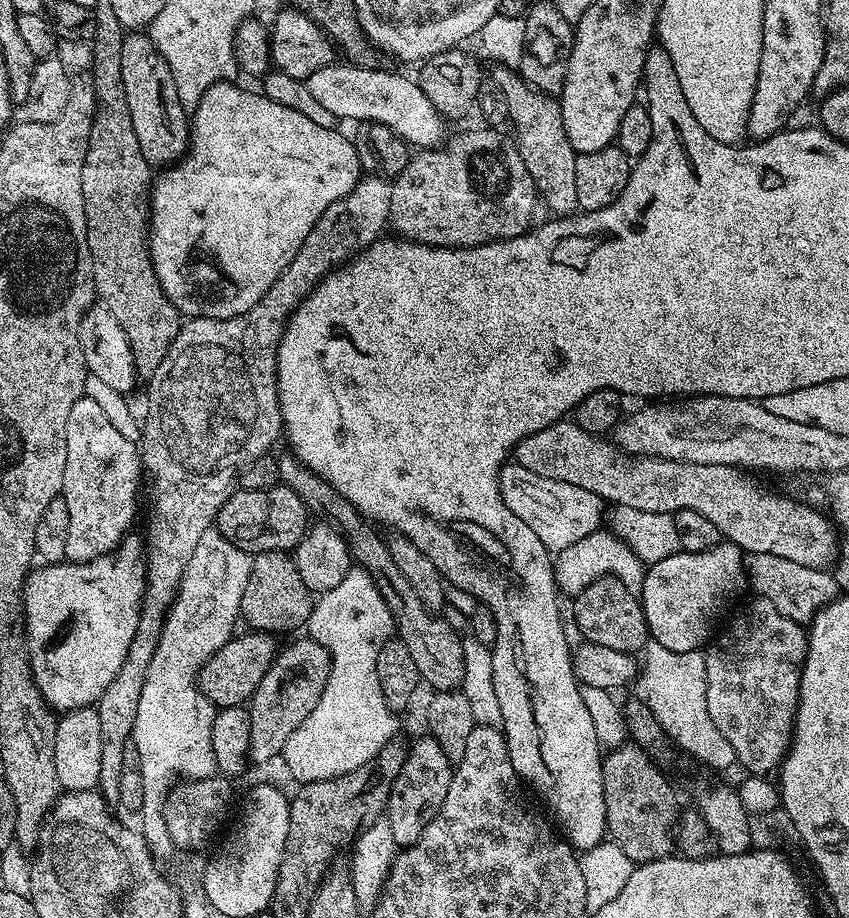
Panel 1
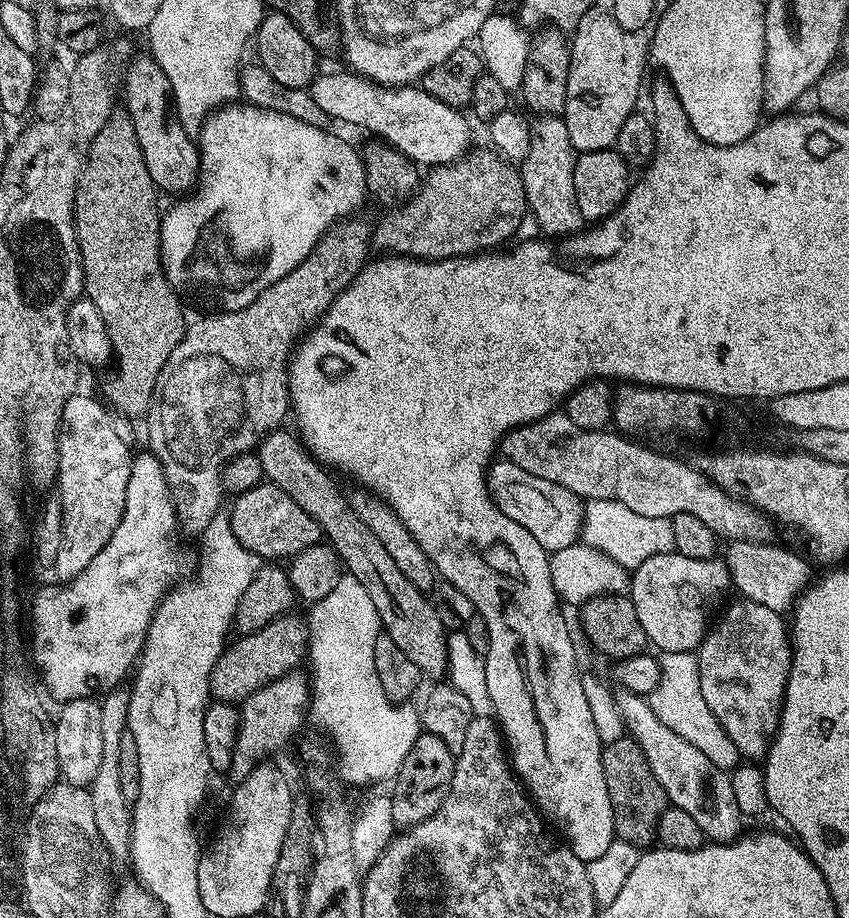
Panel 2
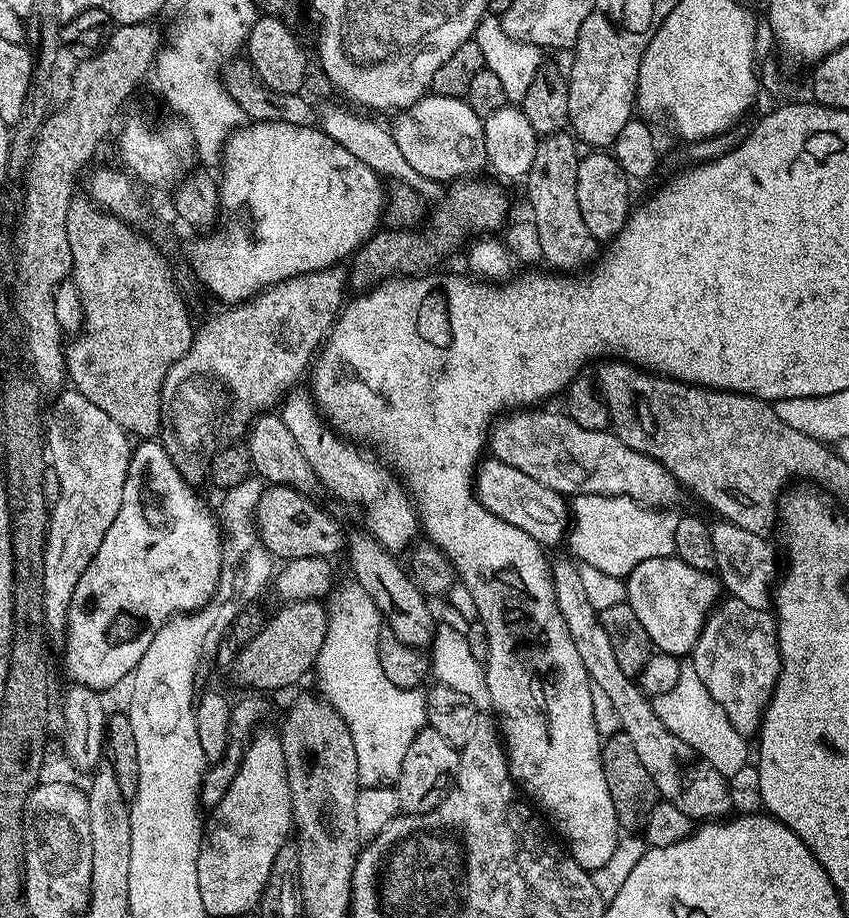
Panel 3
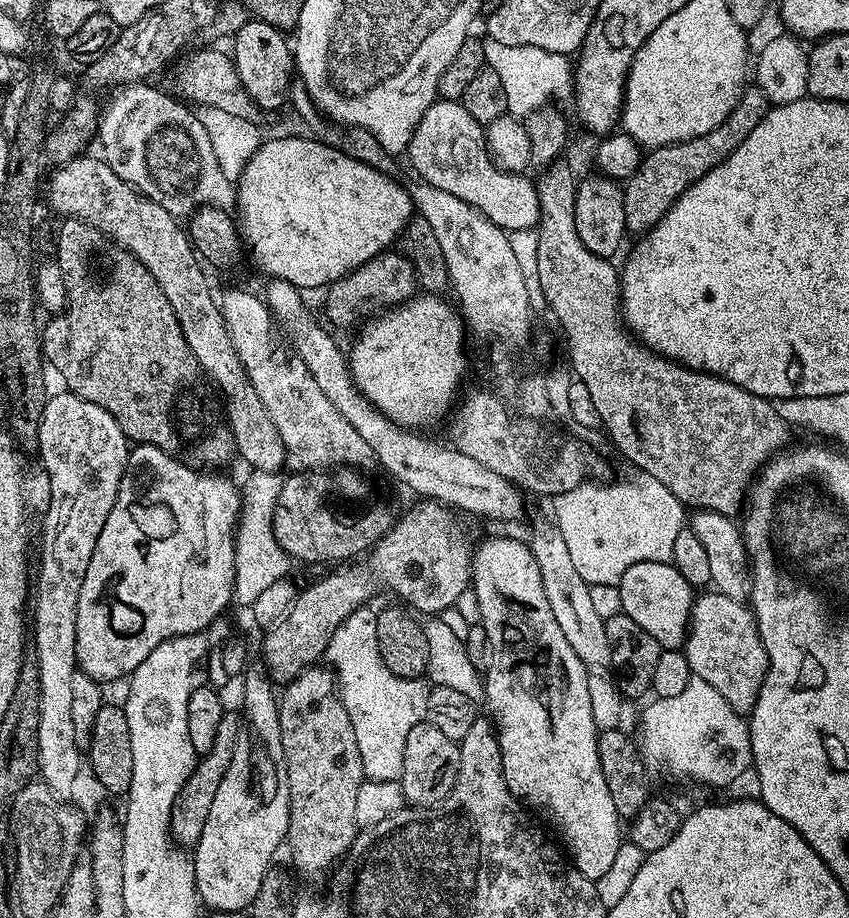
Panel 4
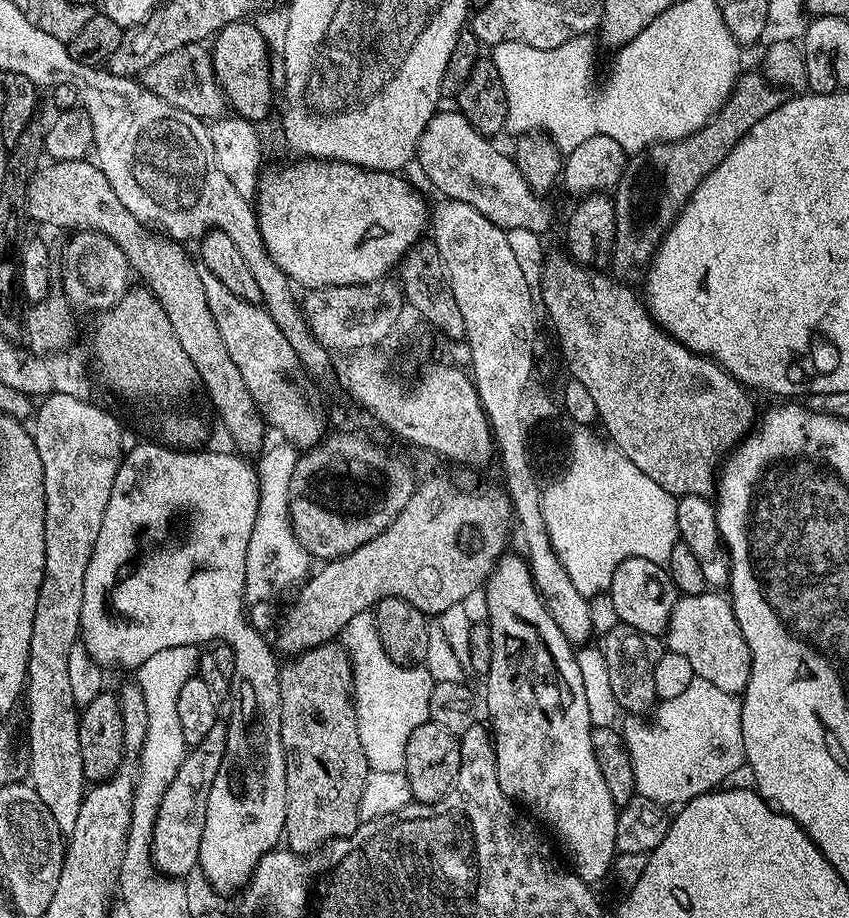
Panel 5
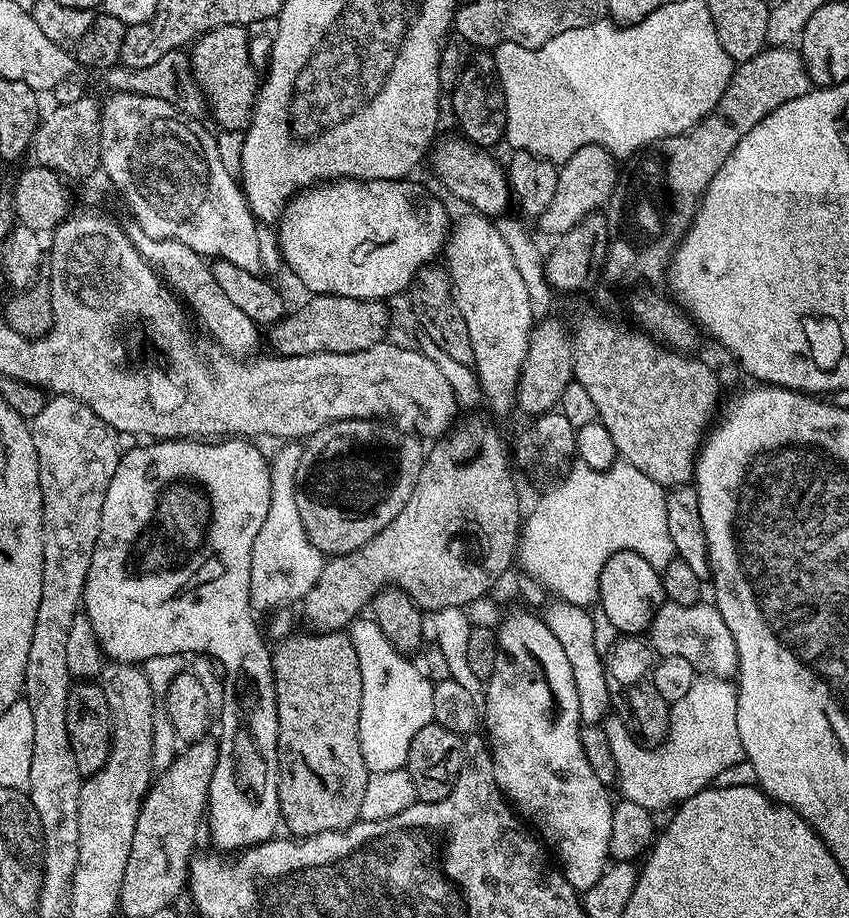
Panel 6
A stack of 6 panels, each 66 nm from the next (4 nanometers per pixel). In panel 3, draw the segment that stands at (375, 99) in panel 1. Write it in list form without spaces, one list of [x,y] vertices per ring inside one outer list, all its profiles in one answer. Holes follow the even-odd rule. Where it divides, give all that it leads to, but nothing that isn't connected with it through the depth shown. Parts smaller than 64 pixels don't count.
[[[429,94],[397,116],[400,117],[396,124],[391,125],[392,136],[398,142],[398,150],[402,150],[406,162],[410,162],[410,166],[414,166],[422,178],[459,182],[485,170],[487,154],[484,121],[474,114],[474,110],[470,110],[467,99]]]

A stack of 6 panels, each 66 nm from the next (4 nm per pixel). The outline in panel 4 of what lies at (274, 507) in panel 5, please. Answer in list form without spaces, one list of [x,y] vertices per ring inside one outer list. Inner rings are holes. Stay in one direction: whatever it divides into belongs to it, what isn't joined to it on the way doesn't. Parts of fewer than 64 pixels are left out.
[[[251,469],[240,488],[240,519],[236,522],[236,545],[234,546],[234,586],[233,601],[238,605],[250,606],[274,582],[289,575],[290,557],[278,546],[274,538],[274,506],[278,502],[282,476],[280,472]]]

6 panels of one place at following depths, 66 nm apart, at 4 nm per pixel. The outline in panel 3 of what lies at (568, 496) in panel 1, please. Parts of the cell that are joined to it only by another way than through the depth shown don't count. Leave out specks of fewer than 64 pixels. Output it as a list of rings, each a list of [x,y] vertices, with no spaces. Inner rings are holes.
[[[490,456],[477,465],[474,477],[476,497],[480,504],[504,522],[517,526],[530,535],[541,547],[550,548],[562,544],[570,528],[570,506],[560,492],[550,490],[520,470],[507,466],[496,457]]]

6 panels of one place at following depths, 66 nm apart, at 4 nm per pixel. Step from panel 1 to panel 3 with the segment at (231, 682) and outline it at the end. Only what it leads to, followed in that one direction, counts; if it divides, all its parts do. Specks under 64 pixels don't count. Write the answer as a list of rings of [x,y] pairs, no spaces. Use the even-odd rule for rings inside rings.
[[[299,600],[293,604],[285,603],[284,608],[276,612],[276,617],[265,619],[263,628],[255,638],[238,654],[230,672],[236,675],[240,684],[248,688],[257,688],[260,692],[276,692],[279,688],[292,688],[304,675],[311,673],[316,666],[318,650],[322,650],[322,641],[326,638],[328,625],[327,607],[319,600]]]

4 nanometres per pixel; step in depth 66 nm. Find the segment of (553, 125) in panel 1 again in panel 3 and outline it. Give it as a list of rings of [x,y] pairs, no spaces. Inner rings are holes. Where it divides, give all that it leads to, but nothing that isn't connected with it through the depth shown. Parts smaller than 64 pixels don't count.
[[[567,131],[543,137],[526,177],[528,204],[532,207],[530,219],[538,228],[539,245],[542,246],[541,261],[560,274],[571,273],[571,268],[580,270],[591,265],[598,252],[597,241],[593,240],[590,230],[586,230],[586,221],[578,206],[578,162],[581,153],[576,152],[576,148],[576,137]]]

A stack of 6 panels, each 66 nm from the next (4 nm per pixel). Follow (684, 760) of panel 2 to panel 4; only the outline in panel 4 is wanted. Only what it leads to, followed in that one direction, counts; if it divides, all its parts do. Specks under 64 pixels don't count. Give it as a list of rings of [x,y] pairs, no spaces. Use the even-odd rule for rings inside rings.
[[[540,520],[532,528],[532,540],[530,547],[534,554],[534,562],[538,562],[539,576],[542,578],[542,588],[546,590],[546,599],[550,601],[550,611],[554,614],[554,619],[558,621],[558,626],[562,634],[566,634],[568,648],[574,650],[577,661],[585,666],[591,666],[596,670],[604,670],[611,665],[610,641],[606,638],[605,619],[598,616],[594,610],[593,602],[590,599],[590,585],[578,574],[574,567],[574,562],[570,559],[570,553],[566,550],[566,542],[562,542],[562,534],[556,528],[555,523]]]

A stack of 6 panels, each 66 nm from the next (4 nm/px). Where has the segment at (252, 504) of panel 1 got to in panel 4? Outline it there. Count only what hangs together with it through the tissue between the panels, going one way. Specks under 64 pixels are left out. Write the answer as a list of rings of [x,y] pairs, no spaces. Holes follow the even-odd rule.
[[[347,466],[335,470],[296,470],[289,480],[287,477],[281,483],[272,525],[274,538],[278,538],[278,546],[282,546],[287,556],[304,564],[336,566],[363,557],[377,540],[390,531],[394,515],[388,509],[387,502],[376,493],[375,486],[362,473]]]

